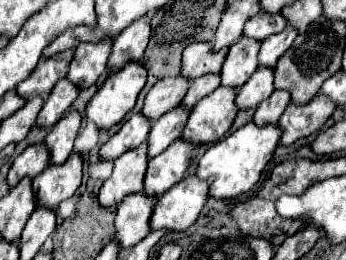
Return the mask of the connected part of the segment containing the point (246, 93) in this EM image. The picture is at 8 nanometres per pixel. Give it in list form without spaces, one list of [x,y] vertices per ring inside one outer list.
[[[258,68],[250,76],[250,80],[238,90],[236,100],[234,100],[236,108],[238,110],[256,108],[262,100],[266,100],[274,92],[272,80],[274,80],[274,72],[270,72],[270,68]]]

